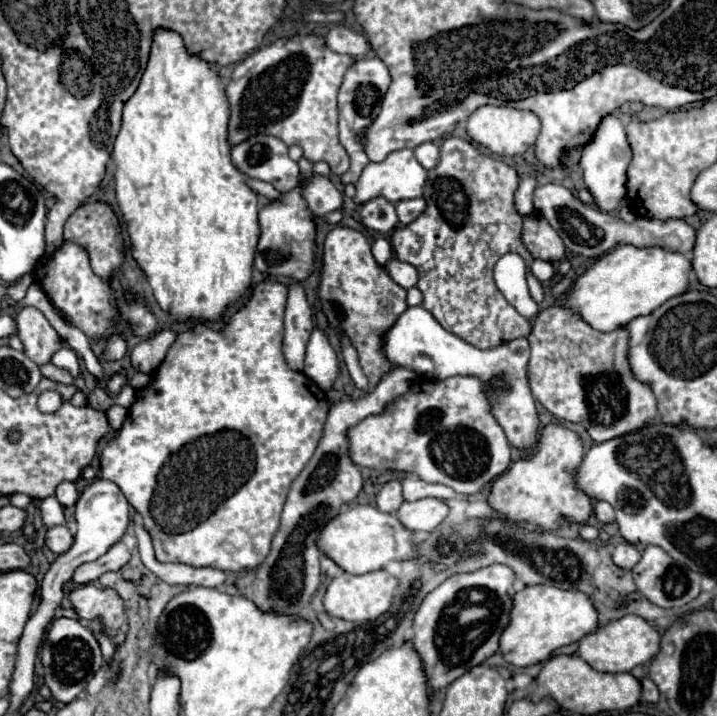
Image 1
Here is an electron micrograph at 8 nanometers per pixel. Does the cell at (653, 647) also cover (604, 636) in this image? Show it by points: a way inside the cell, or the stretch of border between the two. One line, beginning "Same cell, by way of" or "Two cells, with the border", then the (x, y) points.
Same cell, by way of (640, 647), (604, 638)

